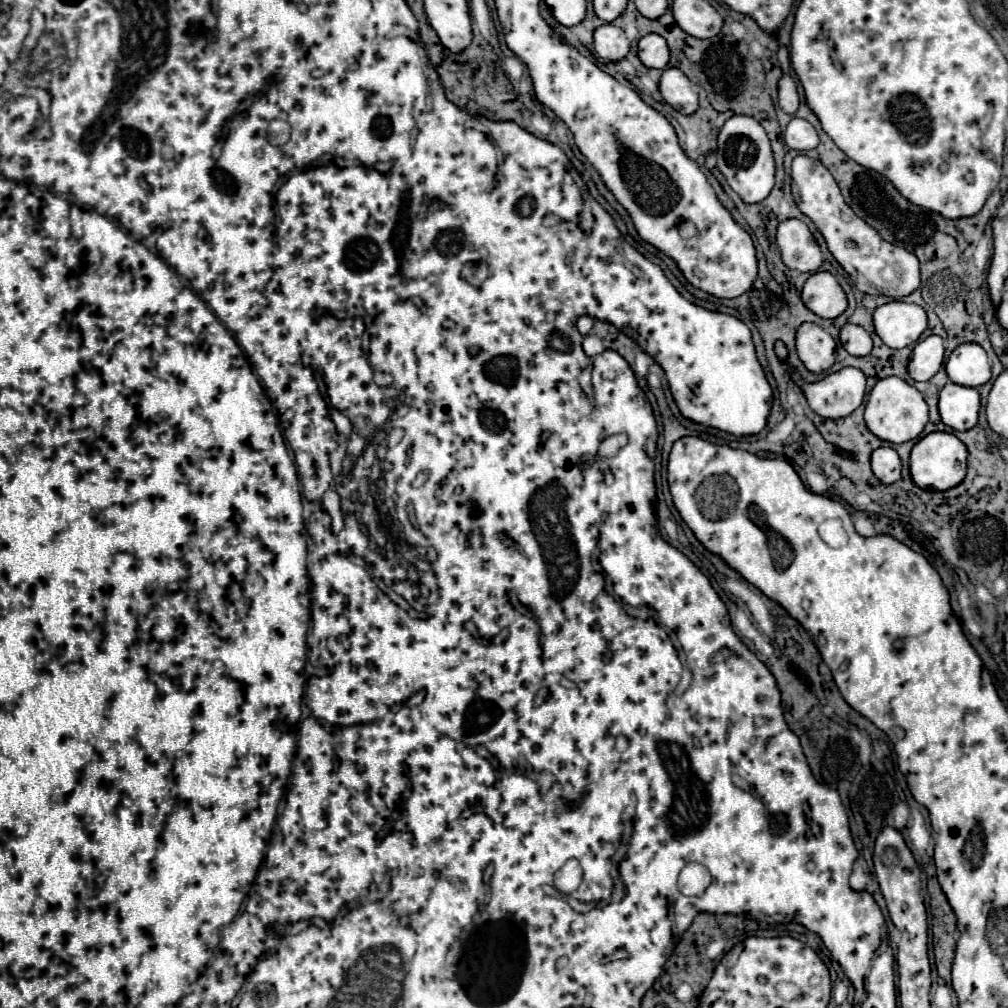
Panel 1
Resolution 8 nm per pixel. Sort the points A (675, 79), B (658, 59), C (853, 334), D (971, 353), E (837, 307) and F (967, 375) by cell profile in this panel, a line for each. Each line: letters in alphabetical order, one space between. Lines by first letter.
A
B
C
D F
E

